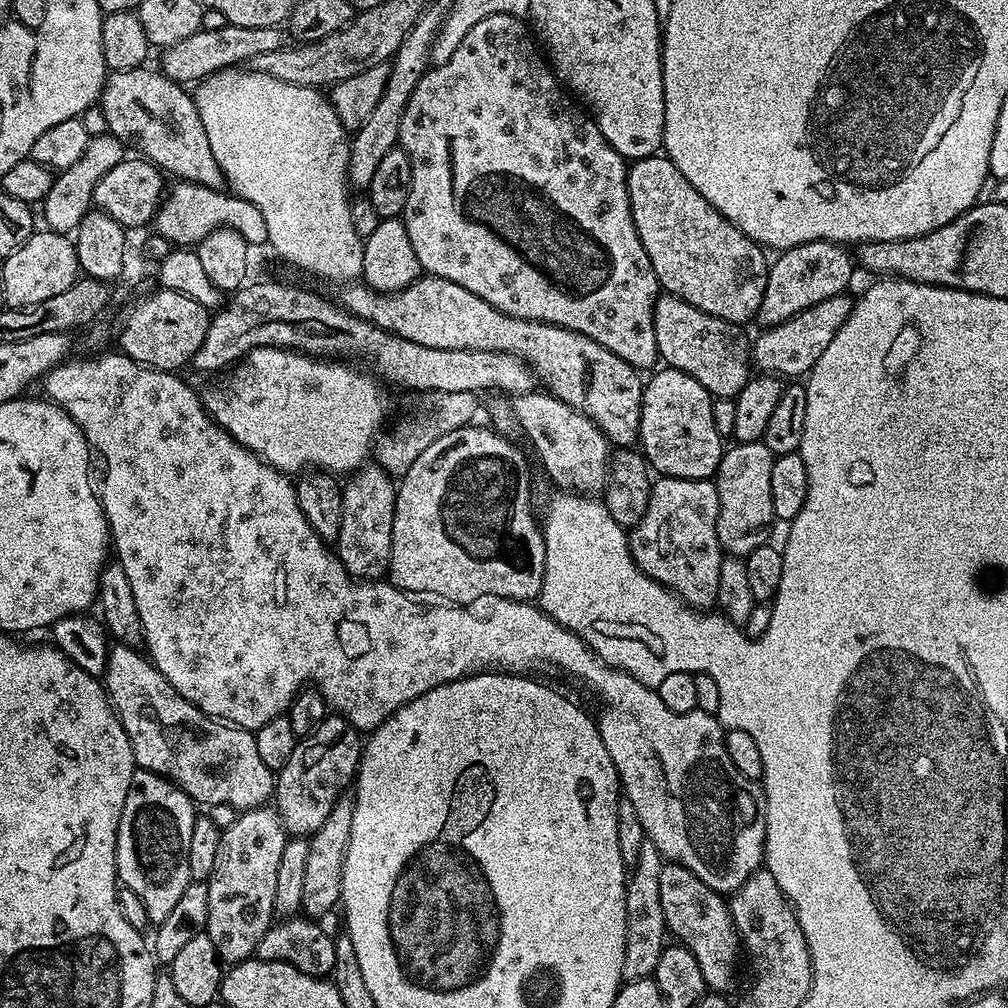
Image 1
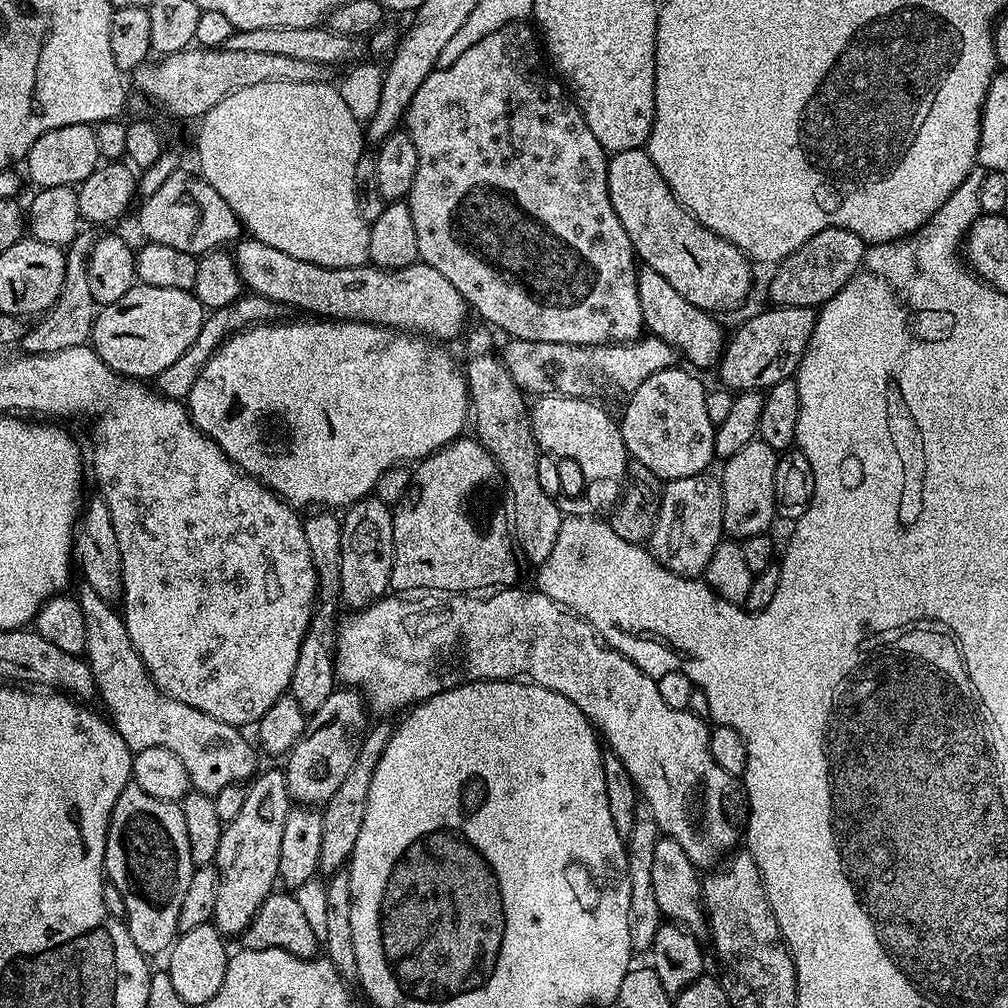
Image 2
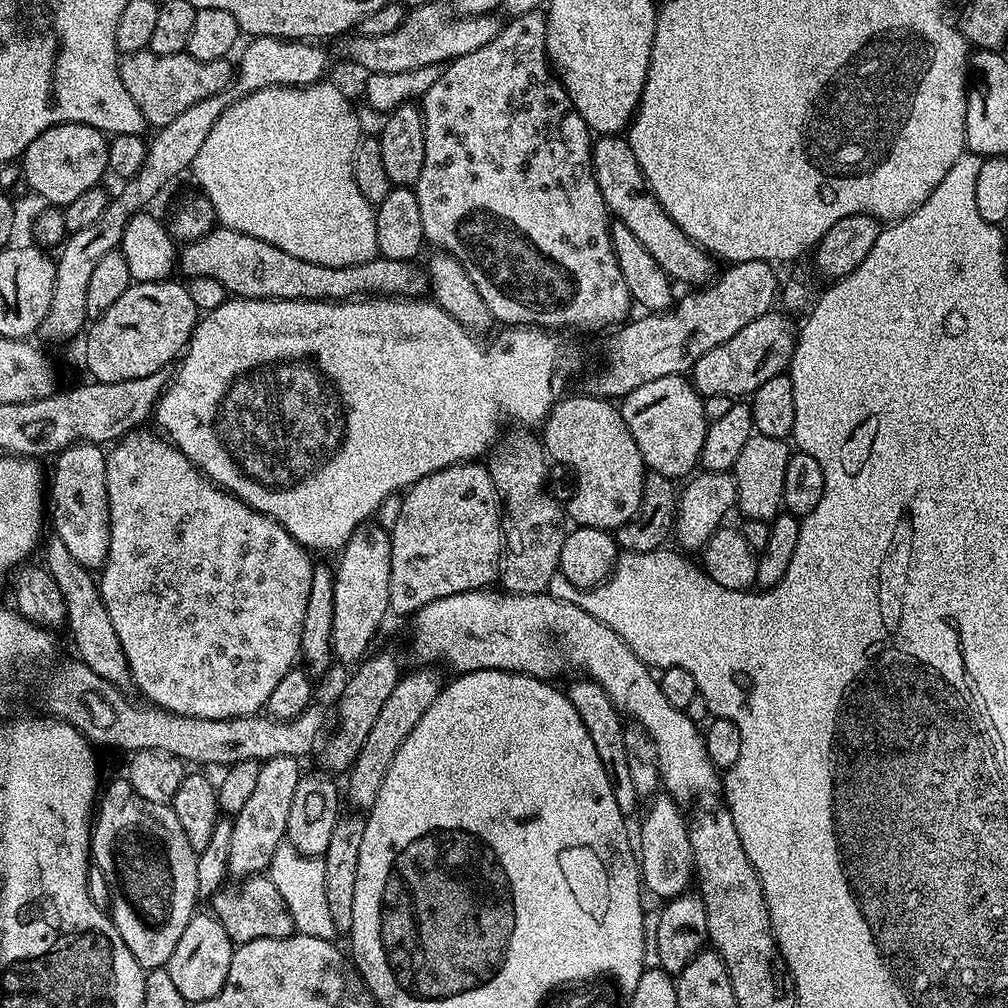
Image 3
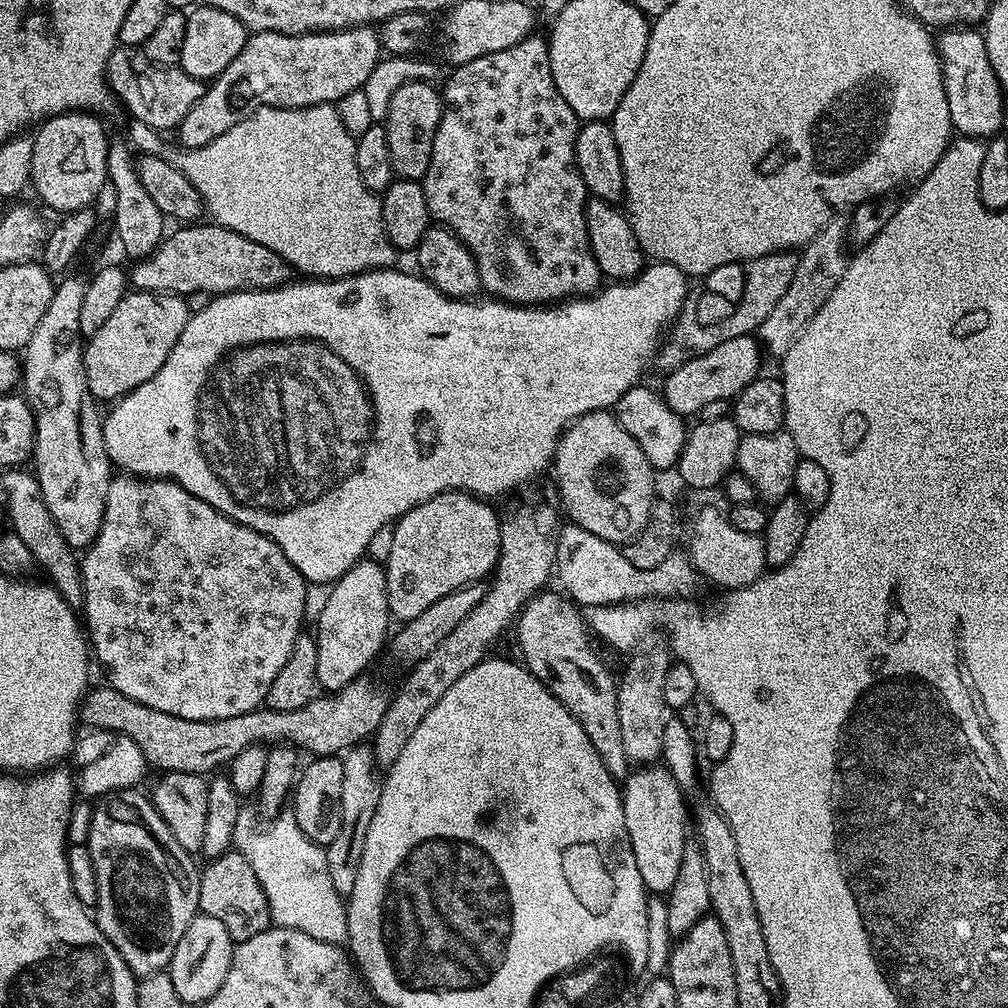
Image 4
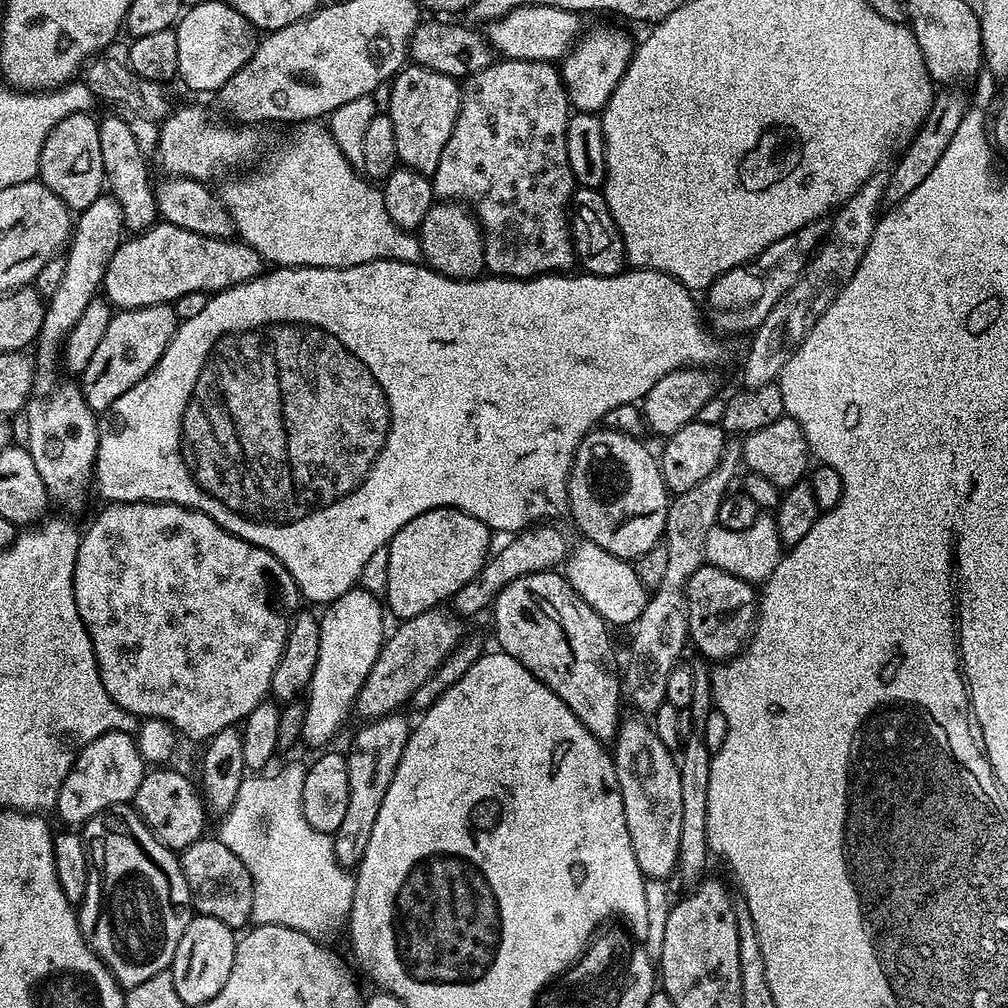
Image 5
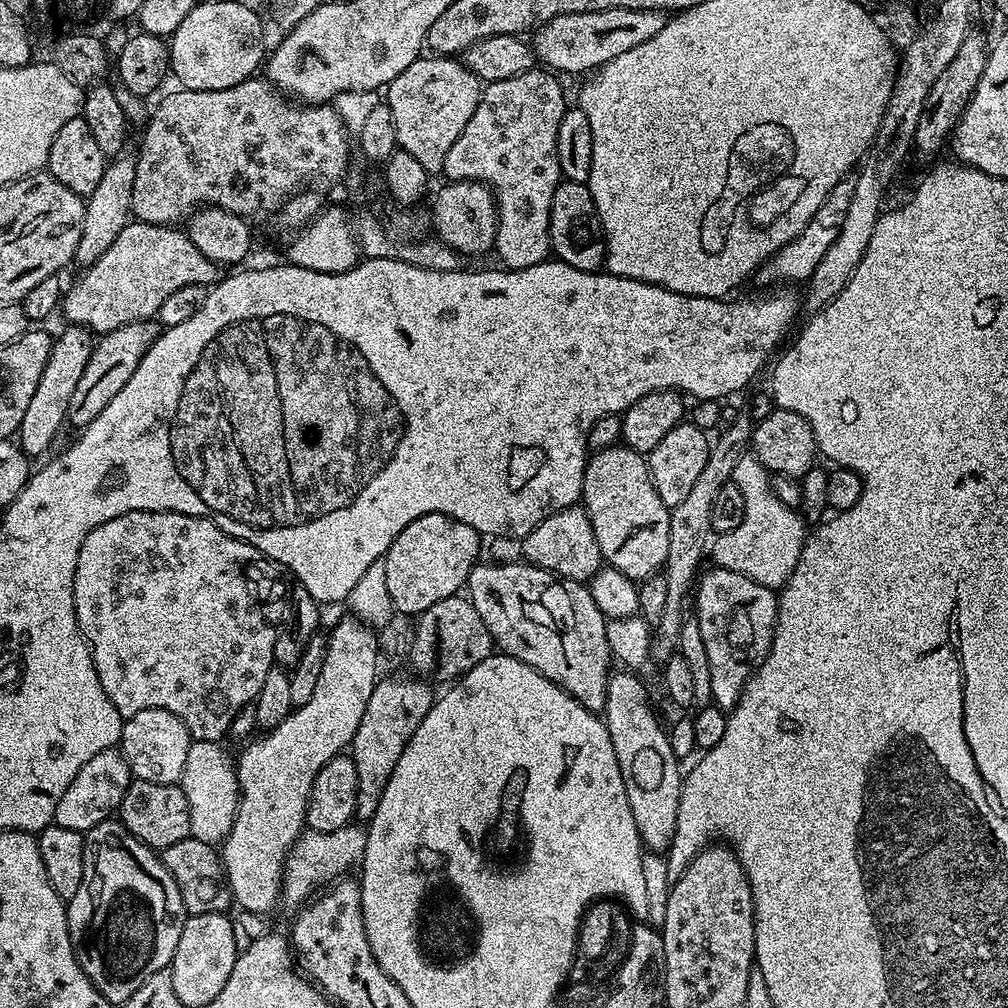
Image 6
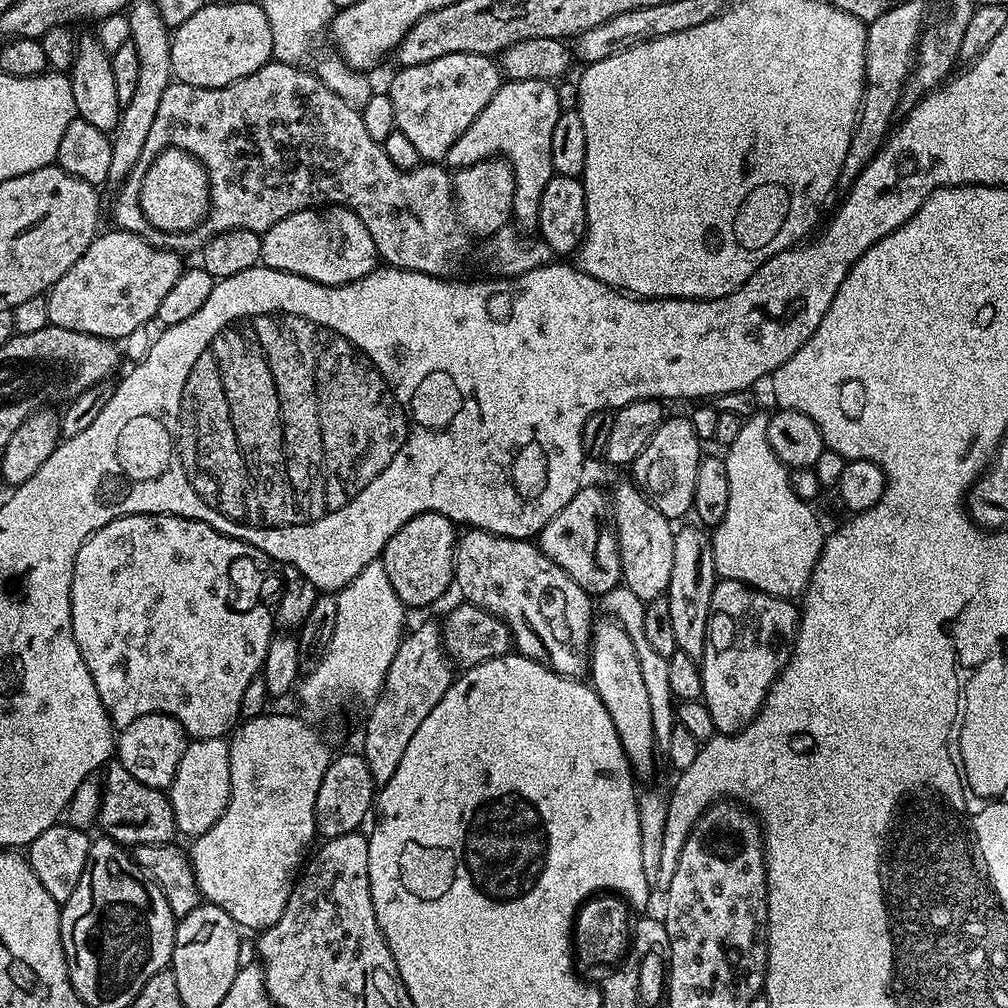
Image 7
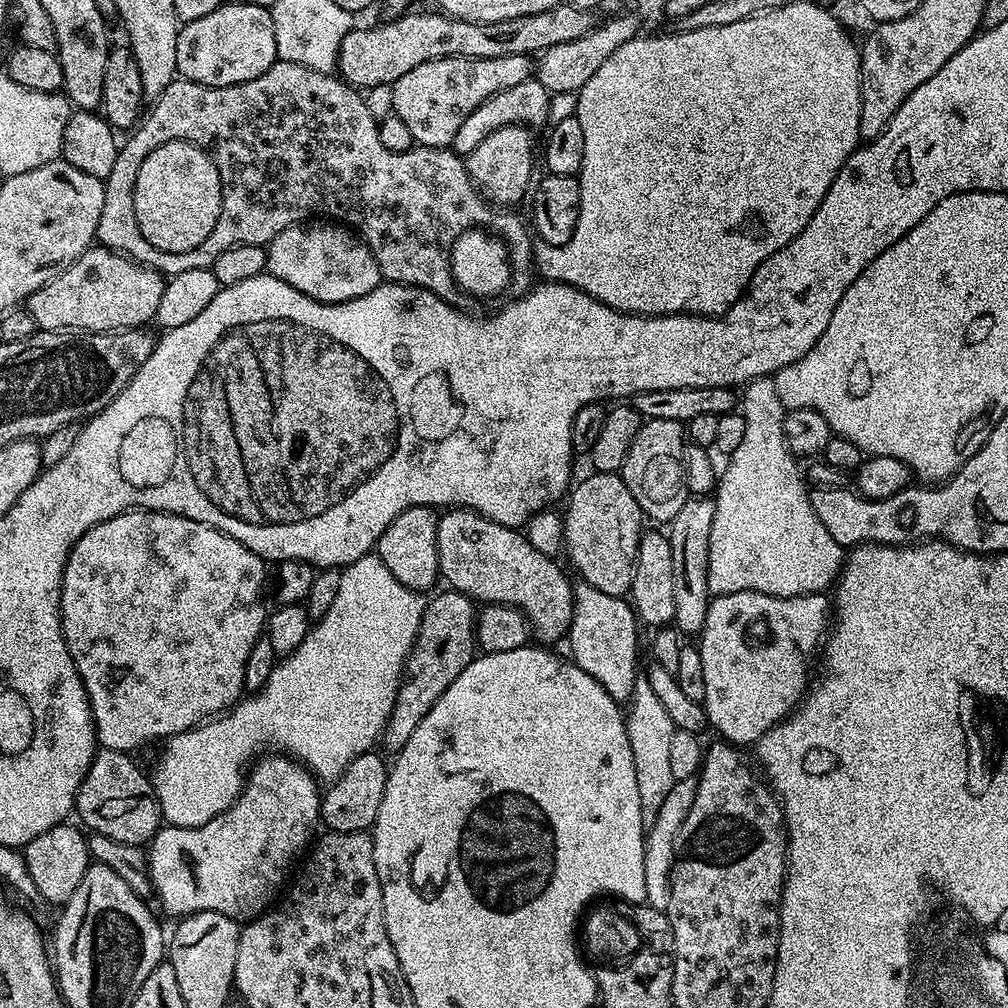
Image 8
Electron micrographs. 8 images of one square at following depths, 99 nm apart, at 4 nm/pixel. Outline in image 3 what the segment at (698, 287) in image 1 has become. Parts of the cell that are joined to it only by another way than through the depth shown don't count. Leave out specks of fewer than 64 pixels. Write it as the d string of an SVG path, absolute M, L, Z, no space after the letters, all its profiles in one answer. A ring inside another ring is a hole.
M600 134L593 139L592 169L609 213L622 226L628 227L638 238L638 242L642 242L642 246L646 246L646 251L654 257L658 266L662 266L669 280L677 285L703 286L713 279L718 268L717 261L689 236L682 234L682 230L670 218L670 214L666 214L666 210L662 210L660 203L652 197L638 166L638 158L634 158L634 150L630 150L623 135Z

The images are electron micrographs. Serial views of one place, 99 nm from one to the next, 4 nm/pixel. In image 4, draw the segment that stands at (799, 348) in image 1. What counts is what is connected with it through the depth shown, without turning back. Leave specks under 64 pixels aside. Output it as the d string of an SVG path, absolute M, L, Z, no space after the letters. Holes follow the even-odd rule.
M755 335L730 338L730 342L722 342L722 346L714 346L714 350L701 356L692 356L682 366L667 373L663 377L663 398L679 416L695 417L702 406L710 406L710 402L719 400L731 401L738 393L748 389L750 382L761 375L760 356L762 345Z

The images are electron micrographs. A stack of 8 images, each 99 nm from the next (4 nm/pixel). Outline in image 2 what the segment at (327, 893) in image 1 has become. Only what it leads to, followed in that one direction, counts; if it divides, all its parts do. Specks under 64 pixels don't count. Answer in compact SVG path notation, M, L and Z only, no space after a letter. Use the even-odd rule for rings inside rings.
M376 723L363 733L354 766L350 766L350 774L346 774L338 790L334 790L334 798L330 798L322 808L322 847L318 853L318 866L325 877L333 876L351 861L354 842L358 842L358 833L362 831L362 818L366 818L366 798L370 798L370 778L374 778L374 766L378 766L378 758L382 758L382 750L386 750L386 742L390 742L392 737L391 723Z

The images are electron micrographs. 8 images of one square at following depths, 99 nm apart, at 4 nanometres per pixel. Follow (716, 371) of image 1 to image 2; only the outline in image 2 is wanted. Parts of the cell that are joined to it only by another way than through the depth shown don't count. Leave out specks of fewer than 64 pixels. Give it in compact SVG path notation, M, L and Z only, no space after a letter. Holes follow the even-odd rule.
M641 267L636 277L638 282L638 302L642 306L642 318L645 329L651 335L662 338L676 349L681 357L689 360L687 363L693 369L700 368L715 369L720 363L721 356L724 355L724 345L726 343L726 332L720 329L720 324L715 315L711 312L703 312L698 306L686 302L658 270L650 270Z

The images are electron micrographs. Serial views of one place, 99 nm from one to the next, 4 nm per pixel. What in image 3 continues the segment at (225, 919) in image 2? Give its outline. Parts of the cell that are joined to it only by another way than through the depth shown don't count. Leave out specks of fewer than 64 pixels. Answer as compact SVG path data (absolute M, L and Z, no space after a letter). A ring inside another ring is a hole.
M295 756L270 758L263 761L258 770L258 783L246 806L232 820L234 835L230 838L230 862L228 874L232 878L247 878L267 873L278 846L288 835L290 802L294 802L294 790L302 775L301 761Z

